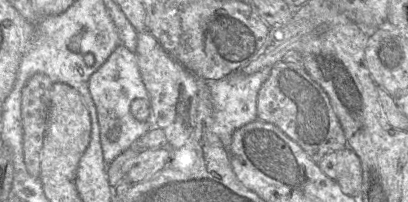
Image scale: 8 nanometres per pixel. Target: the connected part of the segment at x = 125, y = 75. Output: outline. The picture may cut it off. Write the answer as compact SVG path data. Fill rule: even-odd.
M118 45L111 53L105 63L91 75L89 79L89 91L95 103L98 123L100 128L100 143L103 153L103 159L106 167L121 153L134 146L140 139L152 128L149 121L140 122L131 114L131 103L136 99L148 101L149 95L144 86L141 73L138 67L136 53L131 52L123 45ZM113 132L117 134L117 140L112 142L108 139L107 134Z

